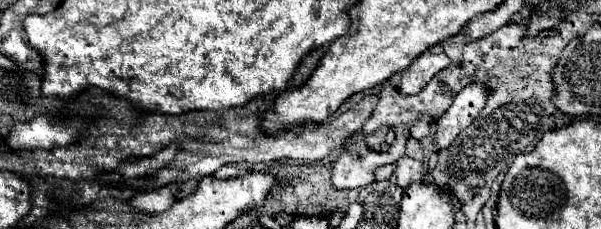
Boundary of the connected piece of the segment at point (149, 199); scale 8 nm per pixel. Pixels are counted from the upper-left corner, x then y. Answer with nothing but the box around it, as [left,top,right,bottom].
[131,185,175,213]

